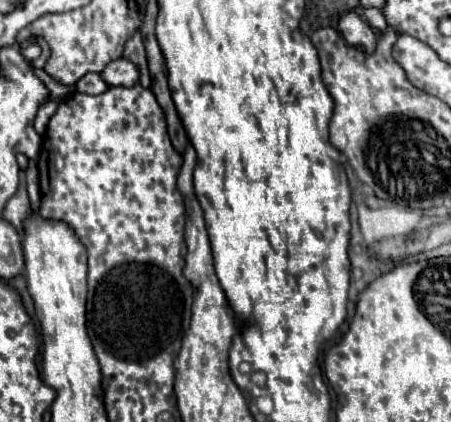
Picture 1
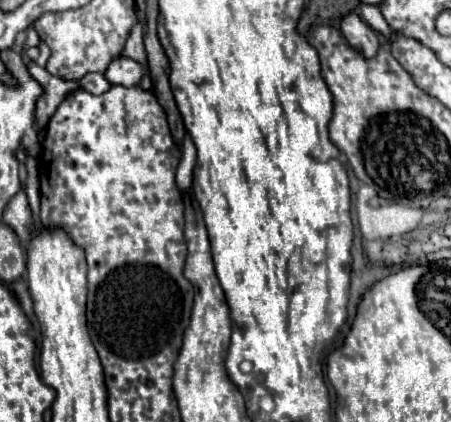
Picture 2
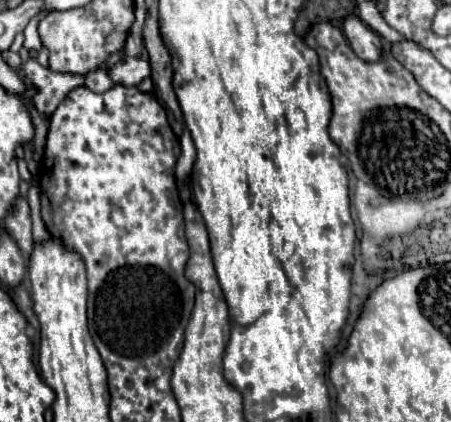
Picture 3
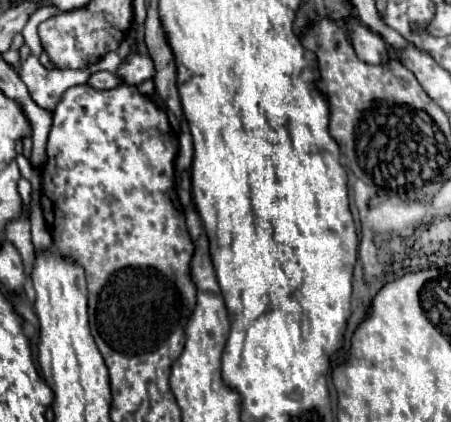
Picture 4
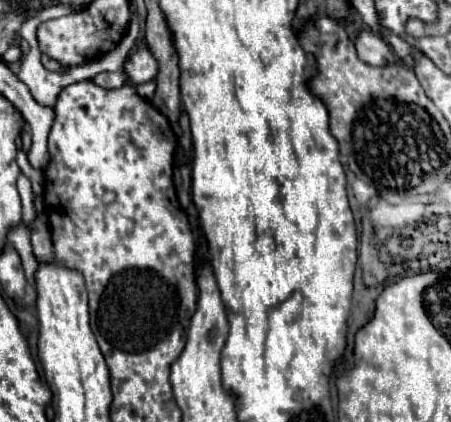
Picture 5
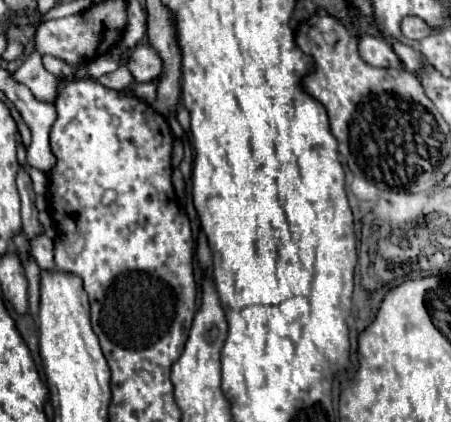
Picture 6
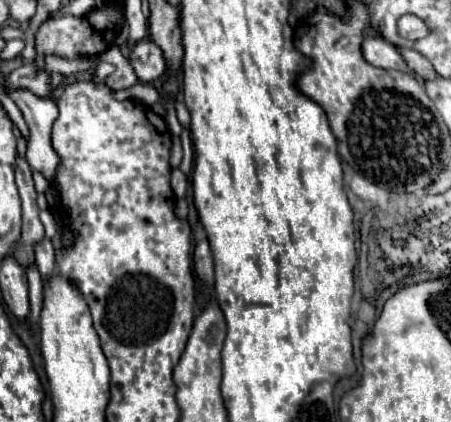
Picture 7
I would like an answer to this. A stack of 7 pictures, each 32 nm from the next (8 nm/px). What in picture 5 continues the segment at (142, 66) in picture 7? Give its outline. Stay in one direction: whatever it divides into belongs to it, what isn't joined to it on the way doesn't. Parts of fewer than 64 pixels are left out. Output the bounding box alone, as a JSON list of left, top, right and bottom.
[122,48,158,84]

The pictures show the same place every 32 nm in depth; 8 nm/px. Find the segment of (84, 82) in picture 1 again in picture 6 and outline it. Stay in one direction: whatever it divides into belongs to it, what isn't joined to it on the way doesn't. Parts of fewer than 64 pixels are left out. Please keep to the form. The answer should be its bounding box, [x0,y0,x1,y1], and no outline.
[96,64,134,90]

